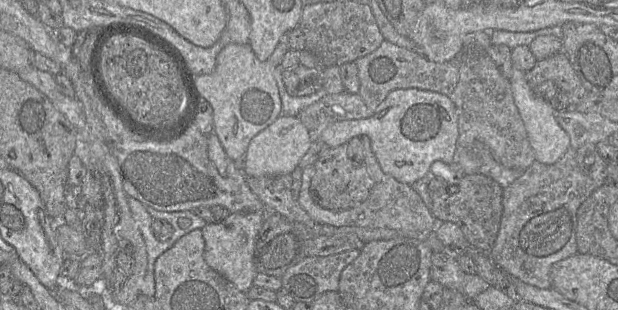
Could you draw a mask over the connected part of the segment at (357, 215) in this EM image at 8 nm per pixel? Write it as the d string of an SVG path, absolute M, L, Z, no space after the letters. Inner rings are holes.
M359 136L364 147L364 157L369 173L374 181L371 193L366 201L346 210L328 210L317 205L310 194L310 184L315 174L314 165L302 170L302 182L298 203L310 215L315 223L334 227L358 226L364 228L387 228L411 235L427 235L433 233L438 221L432 215L430 208L422 201L420 195L411 185L402 183L382 171L379 162L372 151L368 136Z

